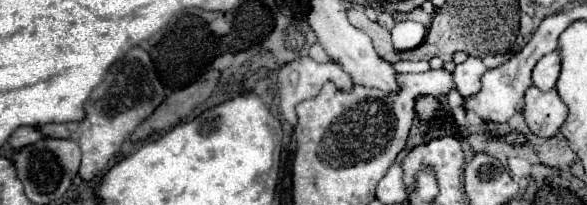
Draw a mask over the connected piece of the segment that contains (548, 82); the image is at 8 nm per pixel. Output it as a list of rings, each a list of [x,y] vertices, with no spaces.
[[[555,50],[543,56],[537,62],[537,66],[533,68],[533,86],[537,86],[543,92],[553,90],[555,88],[555,82],[559,78],[559,70],[561,70],[561,55],[558,50]]]

